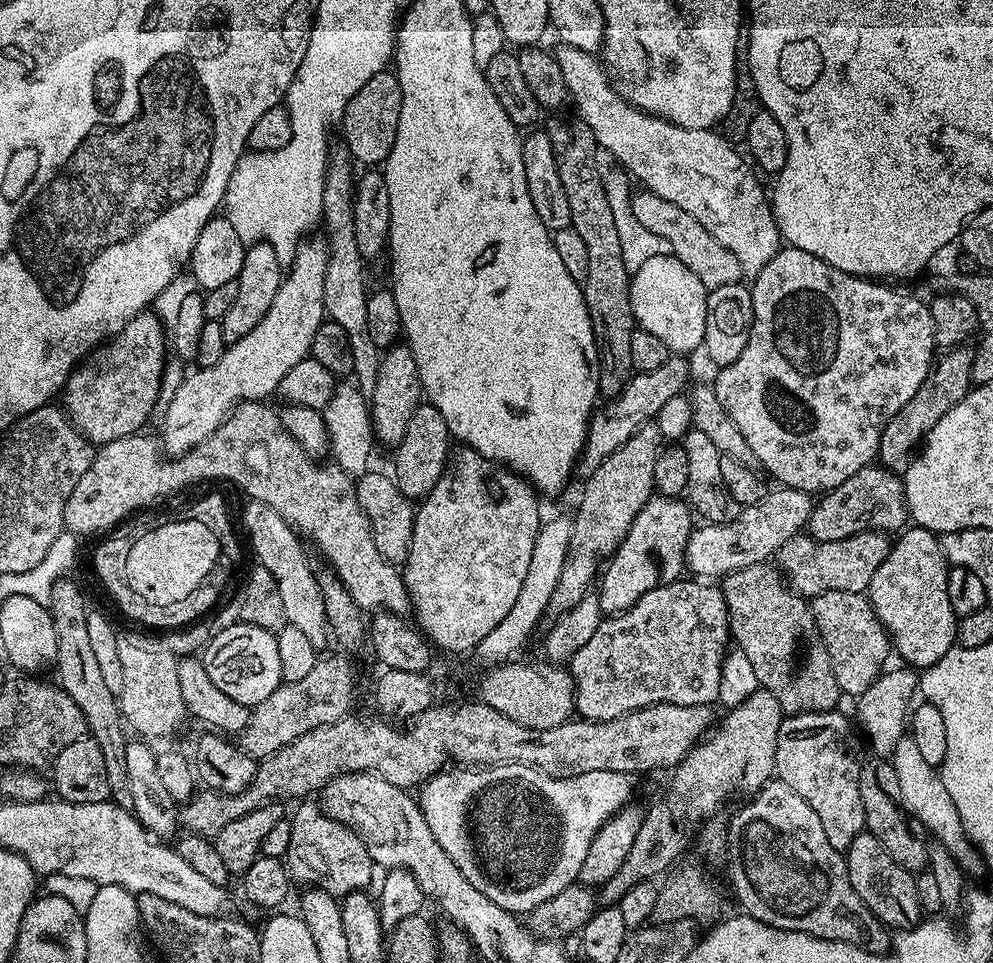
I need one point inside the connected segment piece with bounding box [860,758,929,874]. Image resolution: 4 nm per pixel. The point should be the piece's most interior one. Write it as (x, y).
(885, 815)

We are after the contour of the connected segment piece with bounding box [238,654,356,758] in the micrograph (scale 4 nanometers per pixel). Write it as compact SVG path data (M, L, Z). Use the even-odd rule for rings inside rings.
M347 655L328 656L317 659L314 670L306 674L296 684L283 682L261 704L251 709L248 725L239 733L238 743L251 756L263 758L282 750L294 738L314 730L318 726L326 726L338 722L353 711L352 699L356 696L356 680L352 677L352 664Z

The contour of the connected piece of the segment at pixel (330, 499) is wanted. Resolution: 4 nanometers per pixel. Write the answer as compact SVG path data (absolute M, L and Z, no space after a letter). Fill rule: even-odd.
M245 400L243 404L237 404L228 416L218 426L218 430L214 430L214 434L210 434L198 446L194 446L189 452L182 453L181 456L169 458L162 451L161 445L155 439L147 440L144 434L127 436L126 438L118 438L109 444L101 444L96 448L96 457L94 462L90 462L90 470L86 470L86 474L82 474L82 479L78 481L78 486L74 486L74 494L70 494L70 498L66 502L66 510L64 511L64 526L67 531L71 532L77 538L83 536L92 536L95 532L100 534L108 534L113 531L121 522L127 521L131 512L136 512L139 508L148 508L151 504L156 504L159 500L164 500L167 496L172 496L175 492L180 492L183 488L188 488L191 484L200 484L203 480L229 480L232 484L237 484L248 500L260 500L266 506L270 506L290 525L301 537L310 539L316 543L316 548L325 556L327 563L330 565L336 577L340 579L346 586L346 590L350 594L350 598L354 598L354 602L361 610L387 610L393 614L404 614L409 611L410 601L408 591L404 585L404 578L401 569L395 564L386 562L386 558L382 558L382 554L378 554L378 546L374 546L374 534L370 530L370 522L366 518L366 514L362 510L362 506L358 506L358 494L356 493L356 480L345 474L339 466L334 462L321 462L319 459L310 457L306 454L306 450L302 450L302 446L298 446L298 442L294 442L294 438L286 430L286 426L282 426L280 421L280 412L271 408L271 403L261 402L259 400Z

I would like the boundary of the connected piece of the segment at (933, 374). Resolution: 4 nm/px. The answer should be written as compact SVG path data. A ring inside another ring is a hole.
M957 346L949 348L943 353L944 357L937 359L932 368L928 371L928 376L922 382L918 394L890 418L890 422L882 430L880 439L880 450L878 460L885 468L891 472L903 474L916 459L922 445L927 441L928 431L942 418L942 414L949 412L973 387L972 382L972 353L973 349L968 346Z

